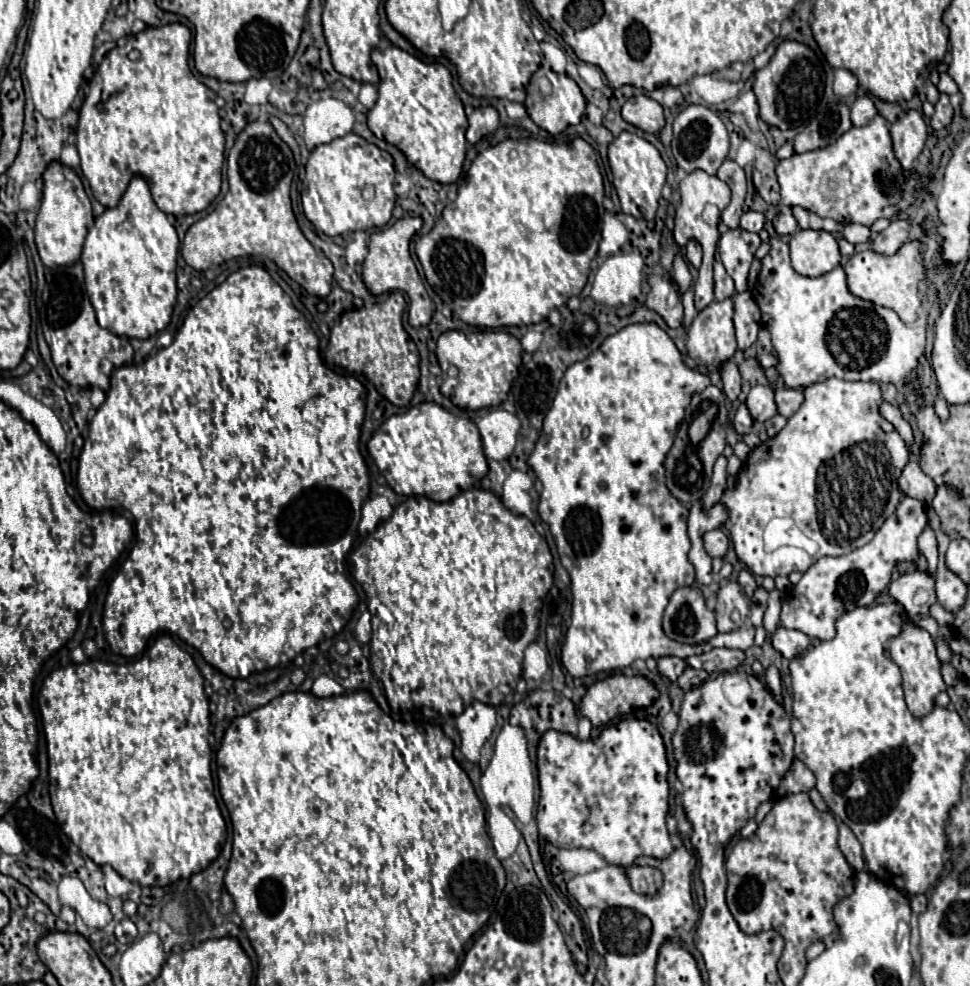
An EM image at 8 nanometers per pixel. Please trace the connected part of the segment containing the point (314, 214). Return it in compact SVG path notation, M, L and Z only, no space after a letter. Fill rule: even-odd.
M348 133L340 139L334 139L334 141L326 143L326 145L318 145L310 153L310 159L308 159L308 165L306 165L306 179L303 181L301 191L304 213L306 213L308 221L314 225L314 229L328 235L328 237L352 233L352 231L358 231L358 229L382 227L390 221L394 201L396 201L394 175L396 175L396 171L394 171L392 155L388 151L378 149L374 143L368 143L364 137L360 137L356 133ZM364 185L374 185L376 195L374 195L372 201L362 199L362 187Z

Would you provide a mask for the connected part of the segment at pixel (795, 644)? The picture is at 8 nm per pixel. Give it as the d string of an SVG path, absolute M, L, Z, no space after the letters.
M778 627L772 635L772 645L776 651L780 651L786 659L792 659L800 653L804 653L810 645L810 637L804 635L802 631L796 629L786 629L786 627Z

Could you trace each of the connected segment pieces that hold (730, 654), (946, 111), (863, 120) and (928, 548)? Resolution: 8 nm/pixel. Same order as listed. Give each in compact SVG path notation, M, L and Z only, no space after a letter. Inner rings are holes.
M710 649L700 655L686 659L686 665L692 669L704 669L712 673L726 673L736 669L744 661L744 651L738 649Z
M940 95L938 103L934 105L934 115L930 117L932 129L944 129L944 127L948 127L950 121L952 121L952 113L954 113L954 109L950 105L948 95Z
M862 95L852 105L852 123L854 125L868 125L876 113L878 111L876 111L872 99L868 95Z
M926 527L926 531L920 537L920 549L928 561L928 573L932 577L936 577L936 563L938 563L938 551L936 551L936 541L934 541L934 533L930 533L930 527Z

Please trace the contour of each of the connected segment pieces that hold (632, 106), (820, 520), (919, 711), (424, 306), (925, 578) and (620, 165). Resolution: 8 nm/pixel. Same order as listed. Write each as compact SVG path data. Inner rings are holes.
M646 95L630 97L622 107L622 117L630 125L634 125L646 133L654 133L654 135L664 127L662 105Z
M830 377L822 383L808 385L804 389L802 407L788 419L786 427L750 451L738 473L738 481L734 487L724 489L720 501L728 509L724 527L730 531L736 555L752 573L762 577L788 577L792 571L804 573L820 557L846 555L866 545L882 523L894 513L898 501L904 497L904 493L898 489L898 477L908 463L910 453L898 433L886 435L880 429L880 403L882 395L876 383L842 381ZM774 517L792 517L798 527L806 529L808 537L812 535L812 541L818 541L818 553L810 555L798 551L800 555L768 555L764 551L764 529Z
M910 621L904 623L900 635L892 637L892 641L890 641L890 657L902 671L902 679L904 679L902 685L904 685L904 697L906 697L908 709L916 717L930 713L934 697L946 689L942 675L940 675L940 659L936 655L936 643L930 637L930 633Z
M402 217L394 225L382 227L370 235L370 253L364 261L362 269L362 279L370 293L380 295L386 291L402 291L408 293L410 305L408 305L408 323L412 327L422 327L428 325L432 319L432 299L424 289L424 283L418 275L418 269L410 257L410 239L414 237L416 231L420 231L422 219L420 217Z
M914 571L912 575L902 575L890 583L888 595L904 607L908 617L926 615L930 605L936 601L934 579L922 571Z
M620 133L614 137L614 141L608 147L608 161L610 169L614 175L614 187L622 205L622 211L634 217L644 217L644 219L654 219L656 209L658 209L658 199L660 191L666 183L666 163L660 157L658 149L648 143L644 137L636 133Z

